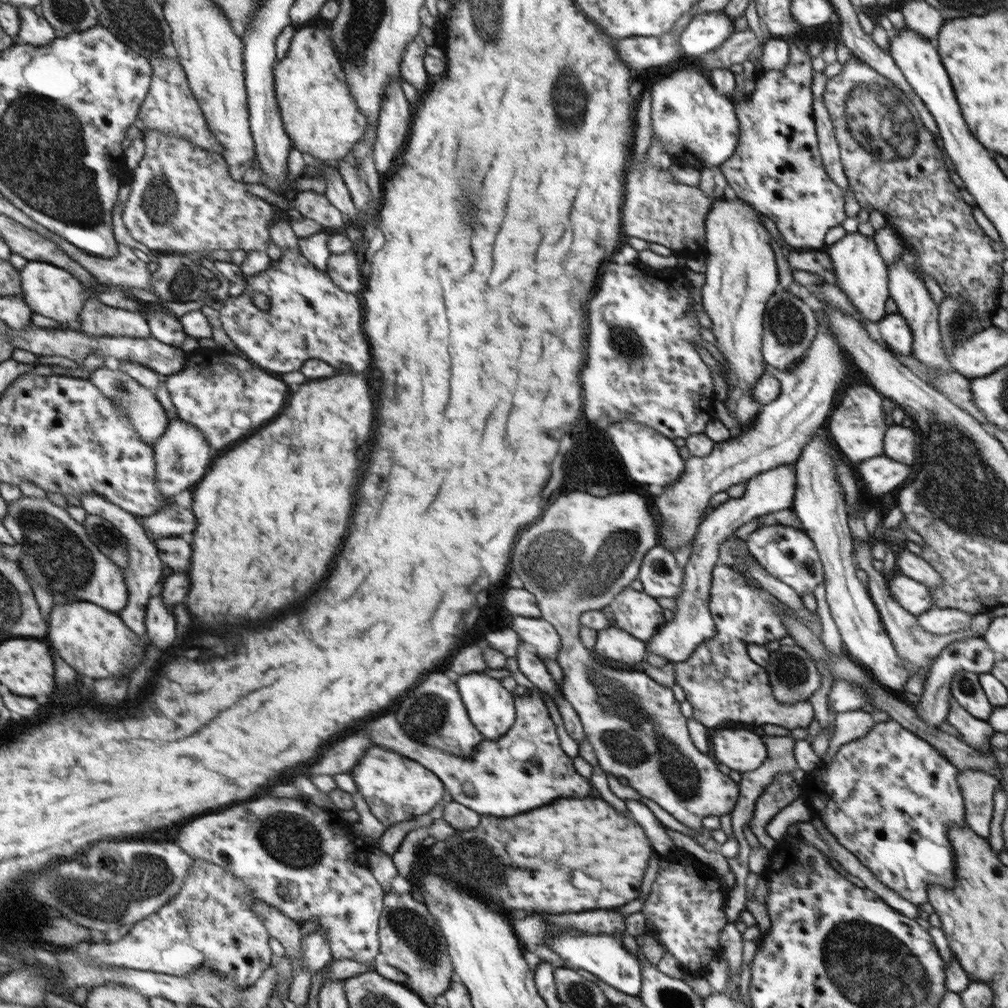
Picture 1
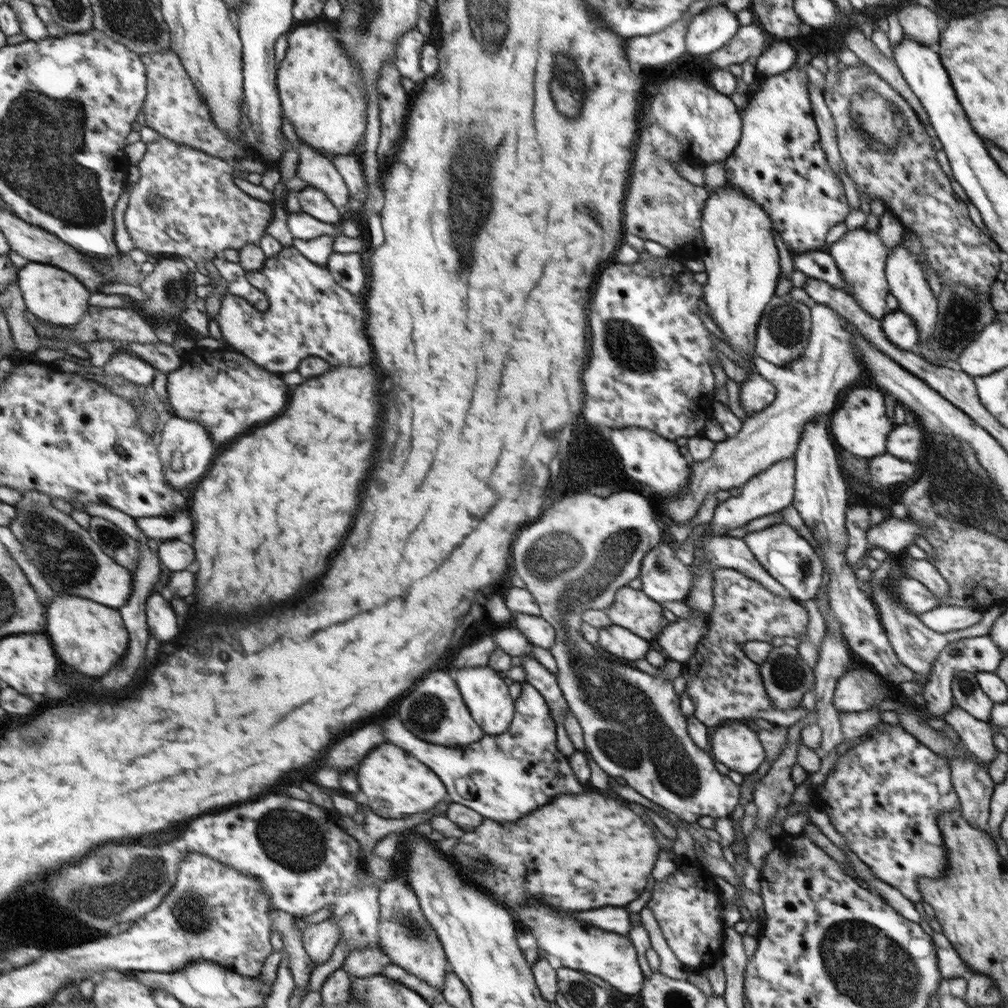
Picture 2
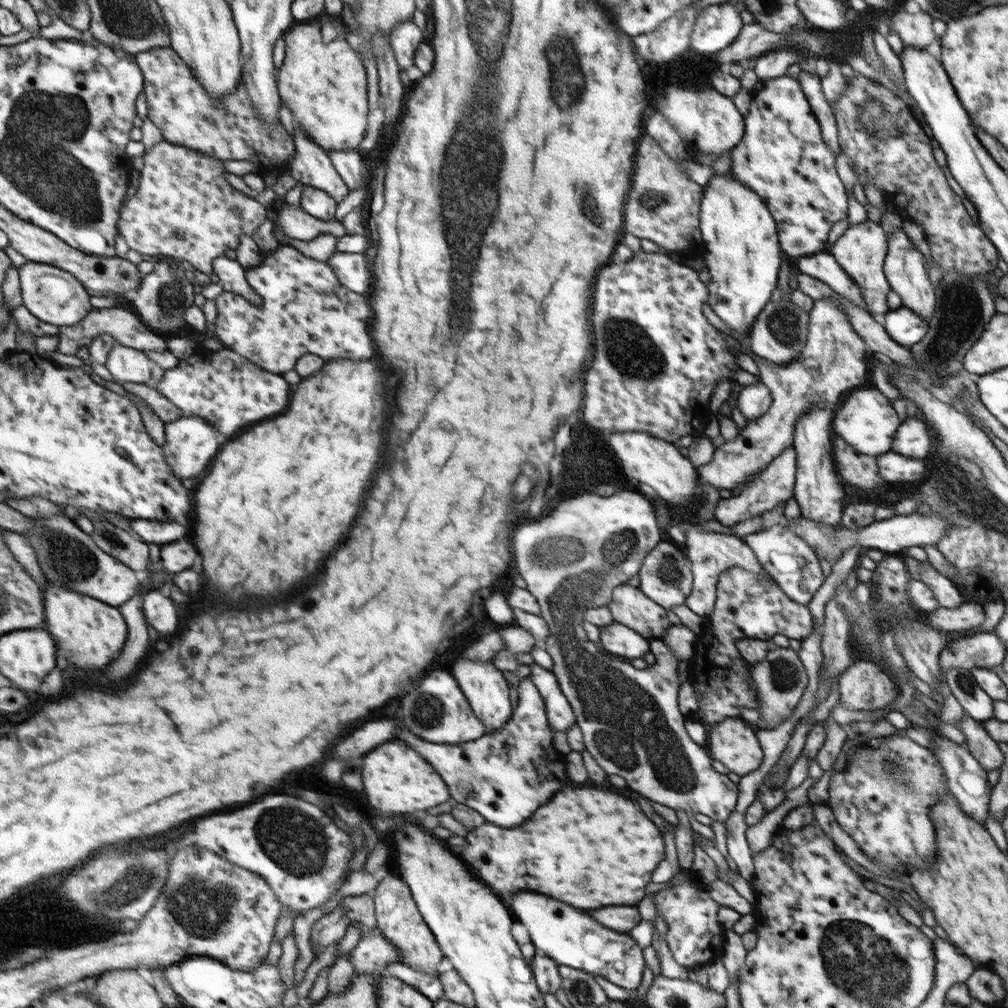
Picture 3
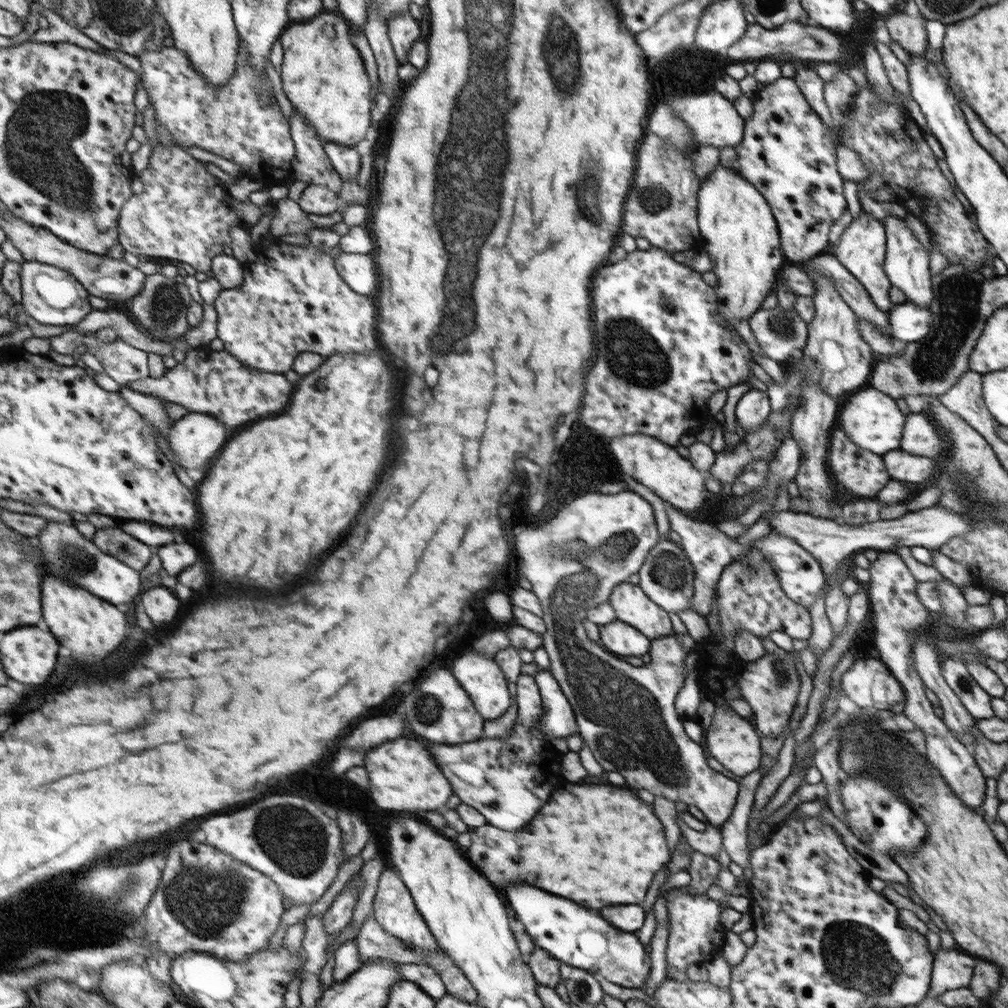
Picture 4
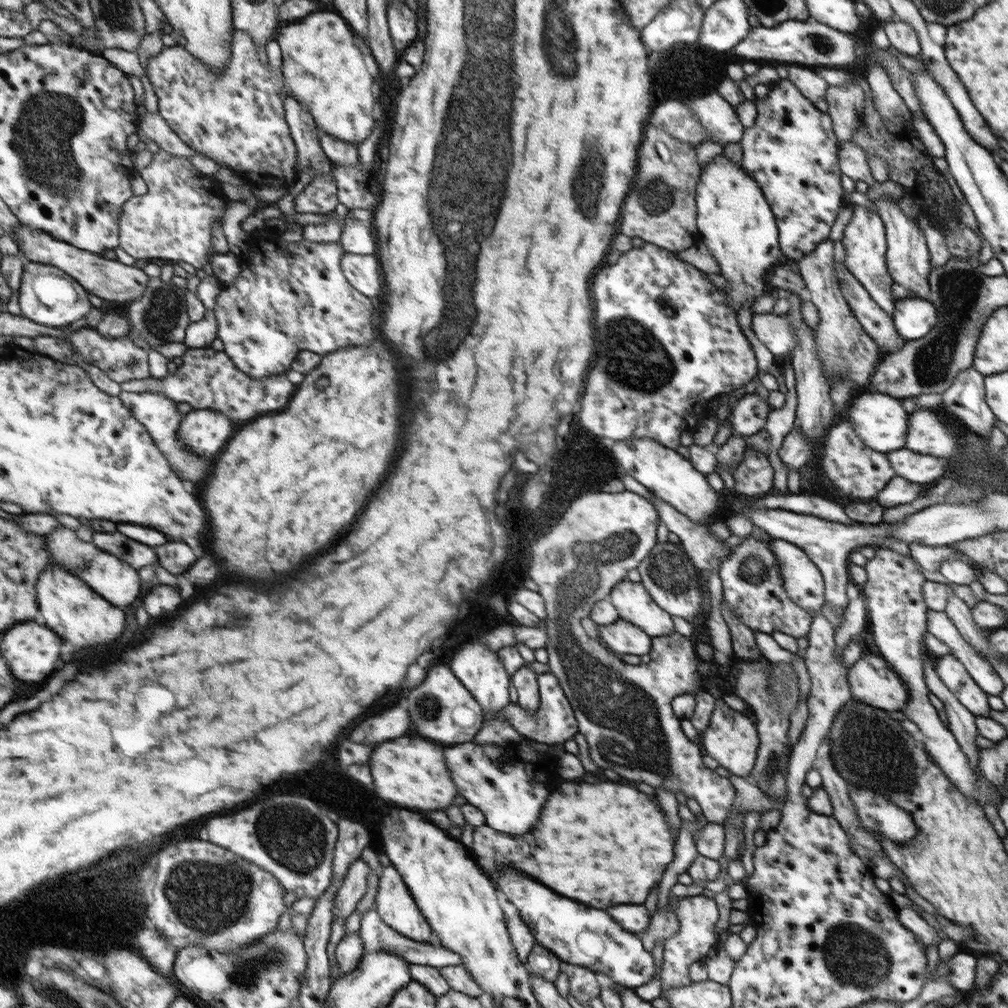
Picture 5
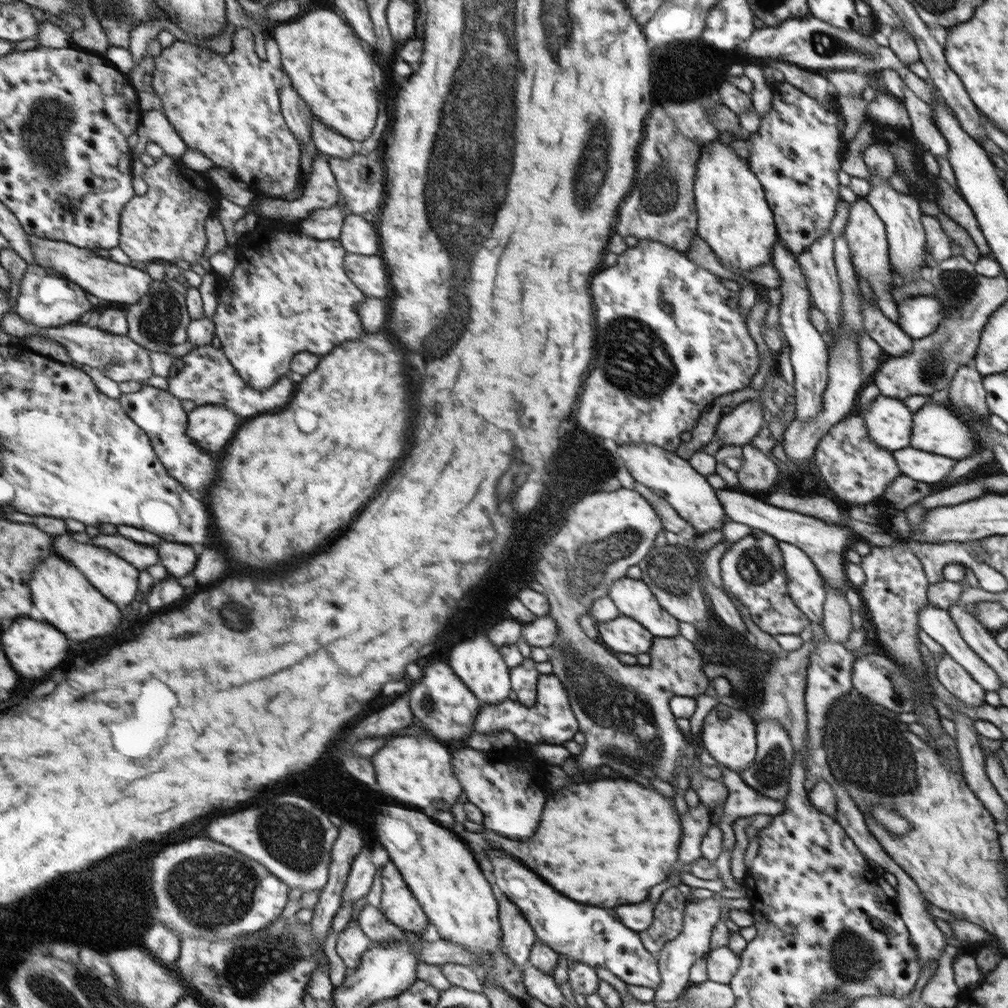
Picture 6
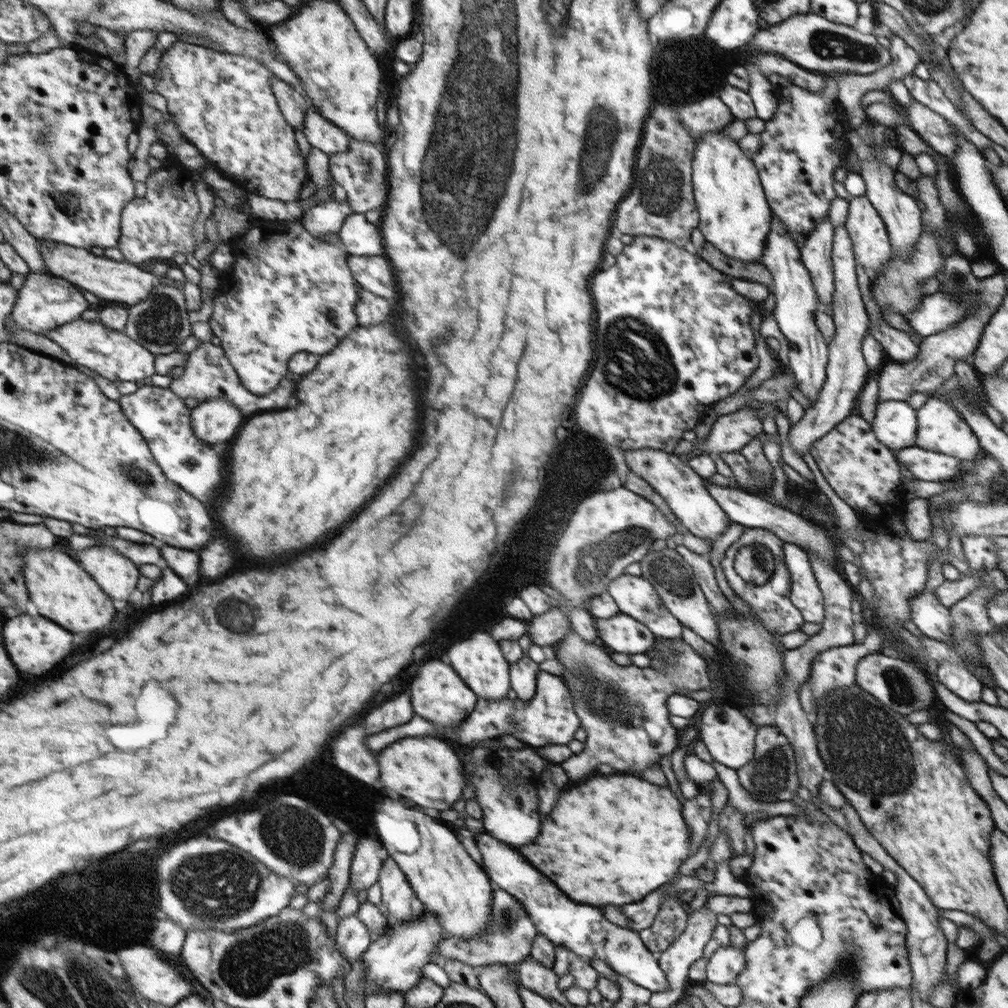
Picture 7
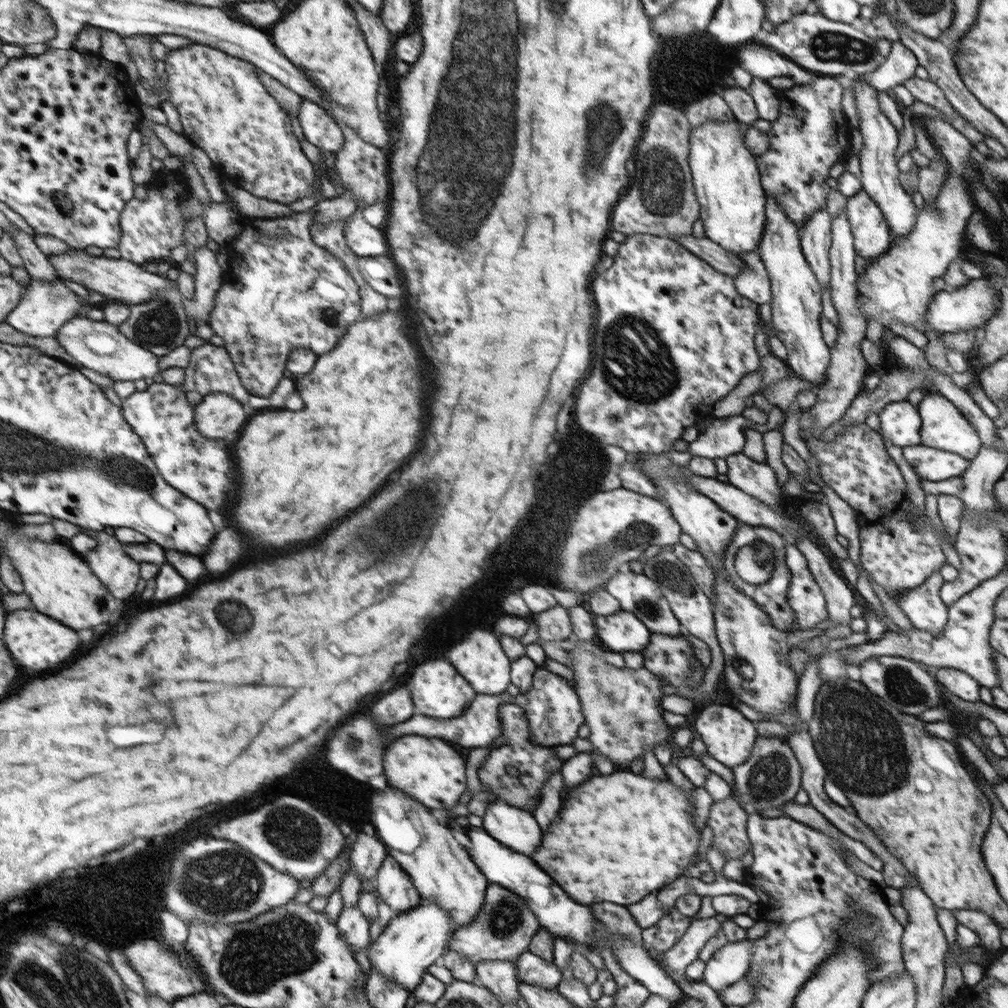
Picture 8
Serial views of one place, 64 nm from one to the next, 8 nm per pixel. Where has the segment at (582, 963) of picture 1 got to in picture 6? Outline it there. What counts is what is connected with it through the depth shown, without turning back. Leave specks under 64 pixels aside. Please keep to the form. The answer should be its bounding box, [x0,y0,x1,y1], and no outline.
[486,848,662,990]

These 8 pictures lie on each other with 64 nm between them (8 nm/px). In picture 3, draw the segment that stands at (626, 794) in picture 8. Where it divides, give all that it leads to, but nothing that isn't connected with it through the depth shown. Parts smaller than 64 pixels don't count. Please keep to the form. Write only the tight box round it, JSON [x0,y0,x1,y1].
[459,788,665,910]

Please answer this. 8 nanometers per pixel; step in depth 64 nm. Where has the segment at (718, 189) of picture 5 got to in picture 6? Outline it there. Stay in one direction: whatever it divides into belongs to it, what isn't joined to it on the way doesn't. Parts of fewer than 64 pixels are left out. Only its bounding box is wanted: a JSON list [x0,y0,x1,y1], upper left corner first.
[695,139,777,274]

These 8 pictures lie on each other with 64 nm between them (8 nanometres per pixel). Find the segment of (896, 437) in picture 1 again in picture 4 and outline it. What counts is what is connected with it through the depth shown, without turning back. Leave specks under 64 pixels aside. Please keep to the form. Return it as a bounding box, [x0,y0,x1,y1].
[899,412,949,457]

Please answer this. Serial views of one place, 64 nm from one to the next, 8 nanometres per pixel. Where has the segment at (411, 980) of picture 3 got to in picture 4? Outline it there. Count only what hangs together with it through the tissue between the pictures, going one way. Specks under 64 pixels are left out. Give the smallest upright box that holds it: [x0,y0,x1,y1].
[397,963,446,1001]

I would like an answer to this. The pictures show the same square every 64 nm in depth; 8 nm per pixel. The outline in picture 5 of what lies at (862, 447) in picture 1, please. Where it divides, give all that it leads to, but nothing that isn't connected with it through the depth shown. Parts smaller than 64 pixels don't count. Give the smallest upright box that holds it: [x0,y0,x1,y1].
[843,389,910,453]

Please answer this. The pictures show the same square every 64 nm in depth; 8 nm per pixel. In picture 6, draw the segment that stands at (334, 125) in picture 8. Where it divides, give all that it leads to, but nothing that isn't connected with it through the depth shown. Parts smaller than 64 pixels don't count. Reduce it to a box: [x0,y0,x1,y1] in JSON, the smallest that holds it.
[313,117,354,159]

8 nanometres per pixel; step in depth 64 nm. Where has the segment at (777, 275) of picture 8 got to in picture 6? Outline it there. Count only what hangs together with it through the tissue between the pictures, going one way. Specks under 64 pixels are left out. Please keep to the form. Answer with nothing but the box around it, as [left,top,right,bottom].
[770,242,829,422]

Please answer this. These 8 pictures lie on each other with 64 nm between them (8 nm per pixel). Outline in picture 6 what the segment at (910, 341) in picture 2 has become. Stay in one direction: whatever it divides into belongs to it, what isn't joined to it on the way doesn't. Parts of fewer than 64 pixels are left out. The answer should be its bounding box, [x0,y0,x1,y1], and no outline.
[897,296,943,339]

